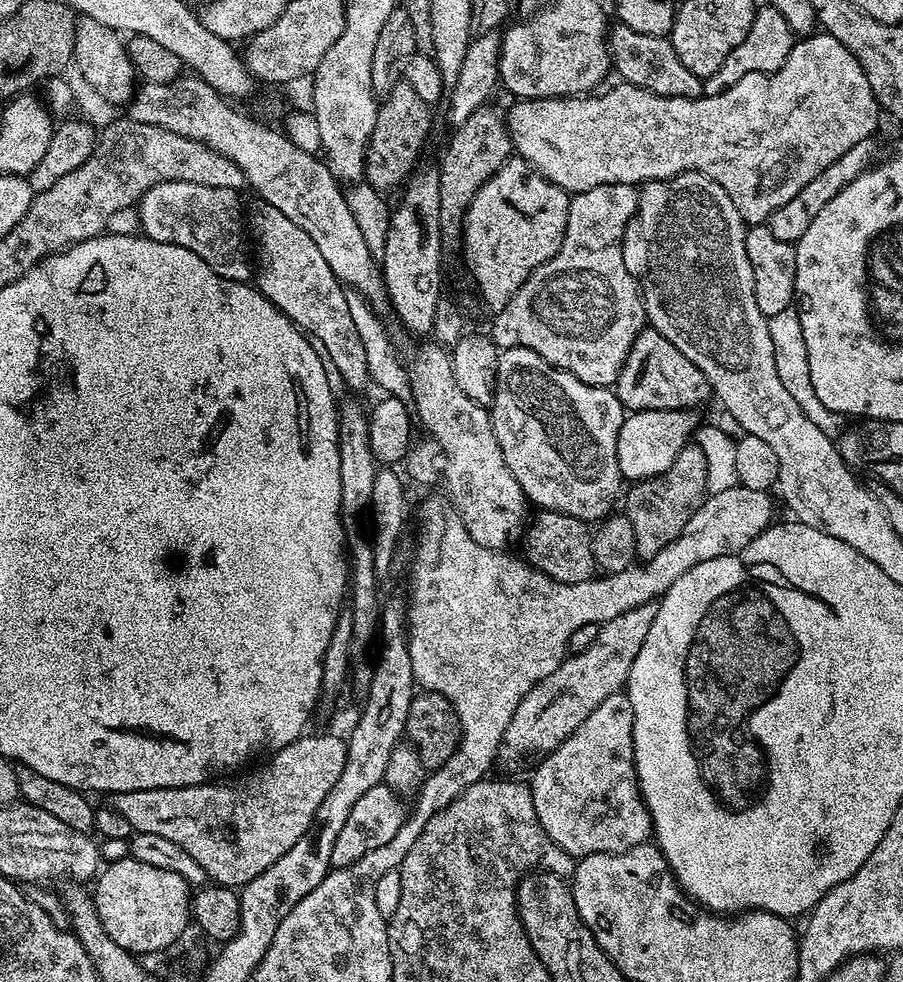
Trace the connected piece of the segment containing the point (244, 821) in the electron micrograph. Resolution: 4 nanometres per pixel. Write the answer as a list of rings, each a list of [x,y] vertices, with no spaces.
[[[300,736],[290,746],[275,753],[265,768],[252,772],[244,780],[241,788],[231,788],[228,782],[209,782],[195,784],[185,788],[155,788],[154,790],[130,790],[114,792],[110,796],[110,806],[124,815],[130,822],[133,833],[158,834],[169,842],[182,846],[198,866],[202,866],[205,877],[209,881],[226,888],[239,889],[249,884],[262,870],[274,866],[306,830],[310,830],[310,822],[314,822],[314,814],[318,806],[322,806],[322,798],[330,794],[334,782],[338,782],[338,774],[342,774],[342,766],[346,766],[345,737],[341,736]]]

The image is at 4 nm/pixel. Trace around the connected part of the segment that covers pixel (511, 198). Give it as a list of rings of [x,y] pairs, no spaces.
[[[515,154],[509,156],[508,161],[480,187],[478,194],[474,194],[464,216],[462,229],[464,264],[472,268],[472,280],[476,283],[485,306],[489,308],[489,313],[501,312],[506,302],[510,302],[510,298],[518,294],[522,282],[530,278],[534,269],[550,262],[550,258],[558,254],[562,238],[566,234],[569,199],[569,193],[563,192],[557,184],[547,180],[542,173],[534,171],[521,156]]]

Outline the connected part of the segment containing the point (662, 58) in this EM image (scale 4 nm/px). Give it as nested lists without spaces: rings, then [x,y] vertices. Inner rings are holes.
[[[616,22],[611,25],[608,33],[608,50],[612,58],[612,68],[620,75],[619,79],[625,84],[633,84],[642,90],[650,90],[650,94],[669,96],[670,98],[698,98],[704,95],[704,80],[696,76],[683,64],[682,58],[674,50],[668,36],[655,36],[654,34],[638,34],[630,30],[630,26]]]

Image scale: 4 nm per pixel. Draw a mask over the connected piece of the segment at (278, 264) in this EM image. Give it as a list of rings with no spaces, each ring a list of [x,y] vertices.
[[[259,201],[248,216],[248,226],[254,248],[254,282],[256,287],[268,301],[274,302],[280,312],[290,317],[297,328],[312,337],[321,346],[327,361],[333,371],[338,372],[343,382],[352,390],[362,390],[369,385],[369,362],[366,359],[366,346],[362,343],[361,335],[354,318],[350,315],[348,295],[342,283],[337,280],[333,270],[326,263],[326,258],[319,252],[318,246],[311,241],[310,234],[302,230],[300,226],[291,222],[290,218],[278,210],[276,206],[270,206],[264,201]]]

